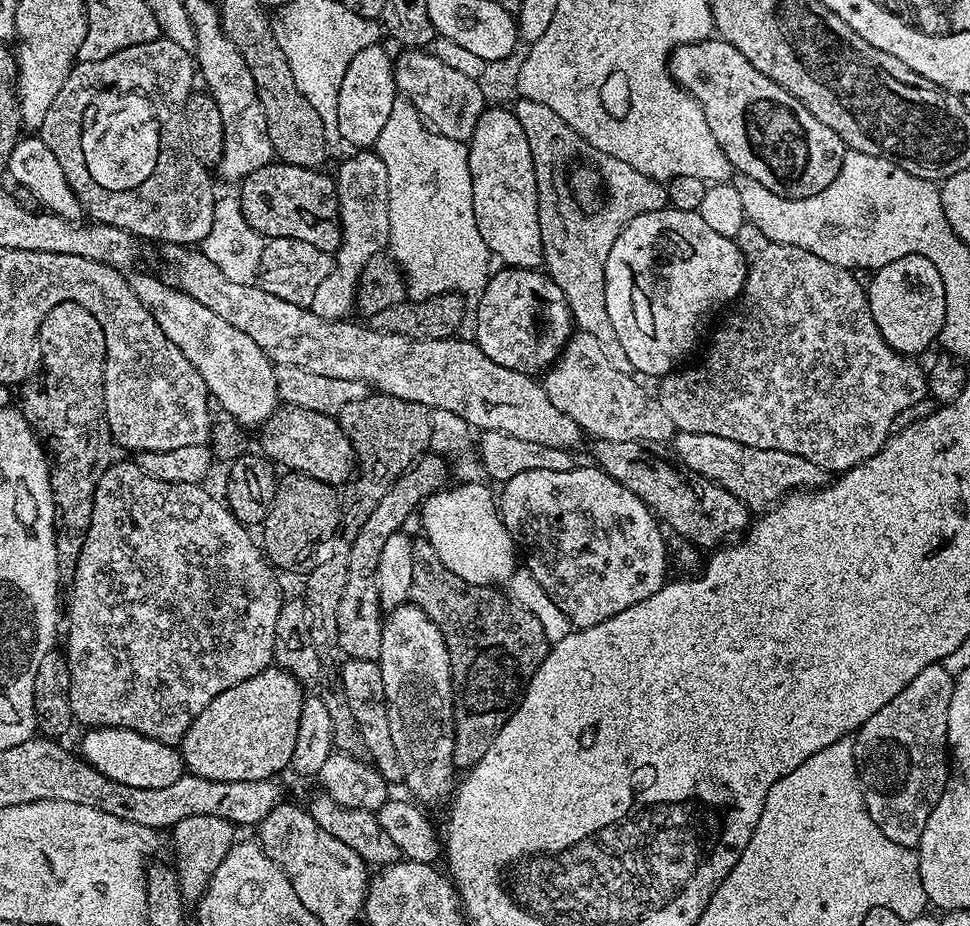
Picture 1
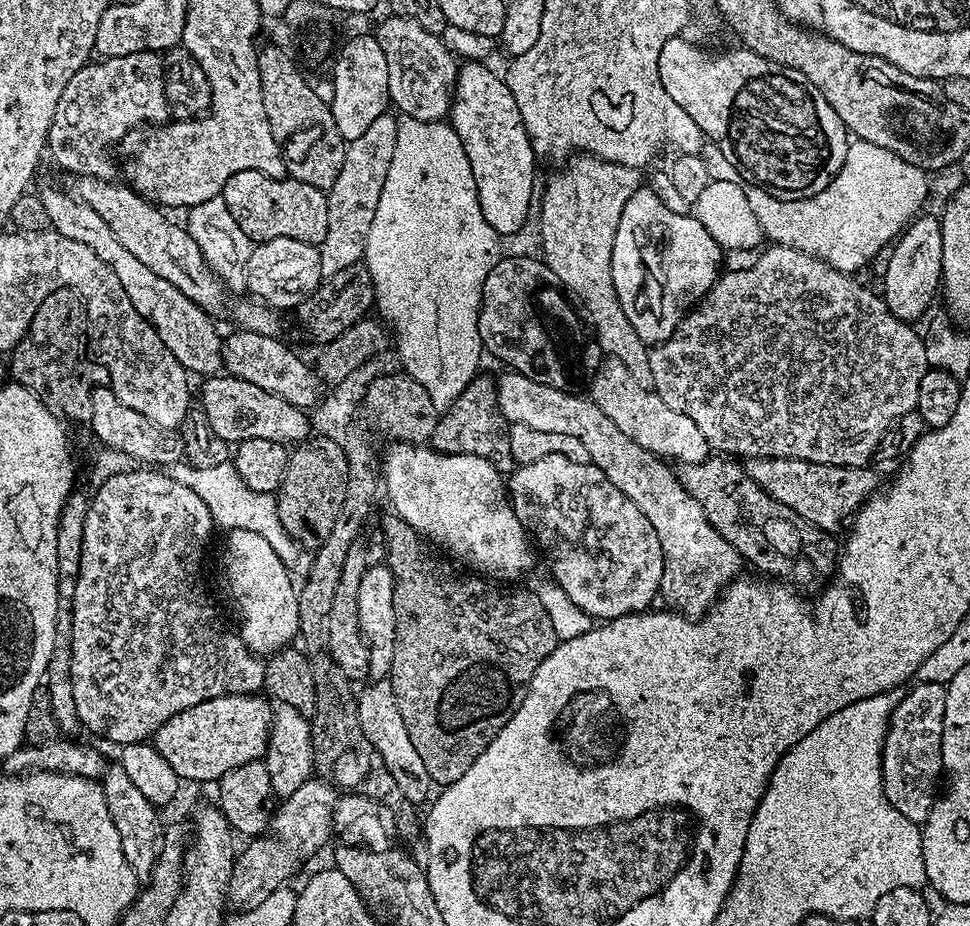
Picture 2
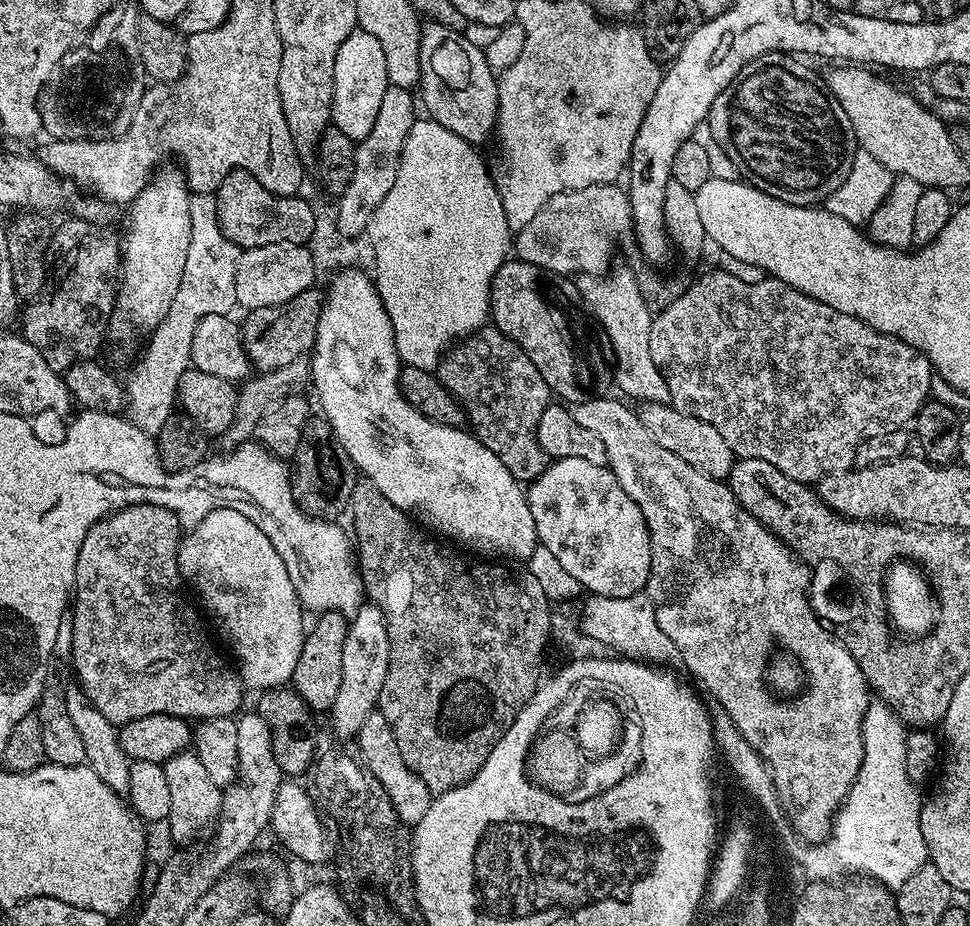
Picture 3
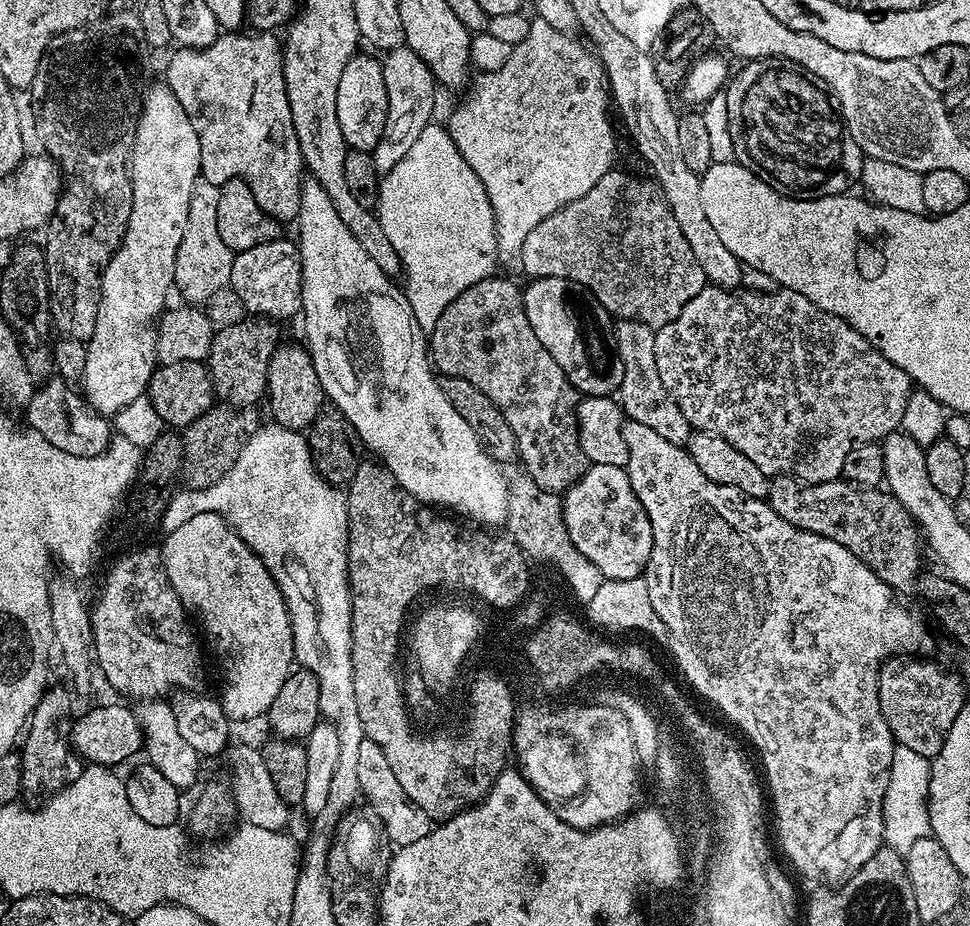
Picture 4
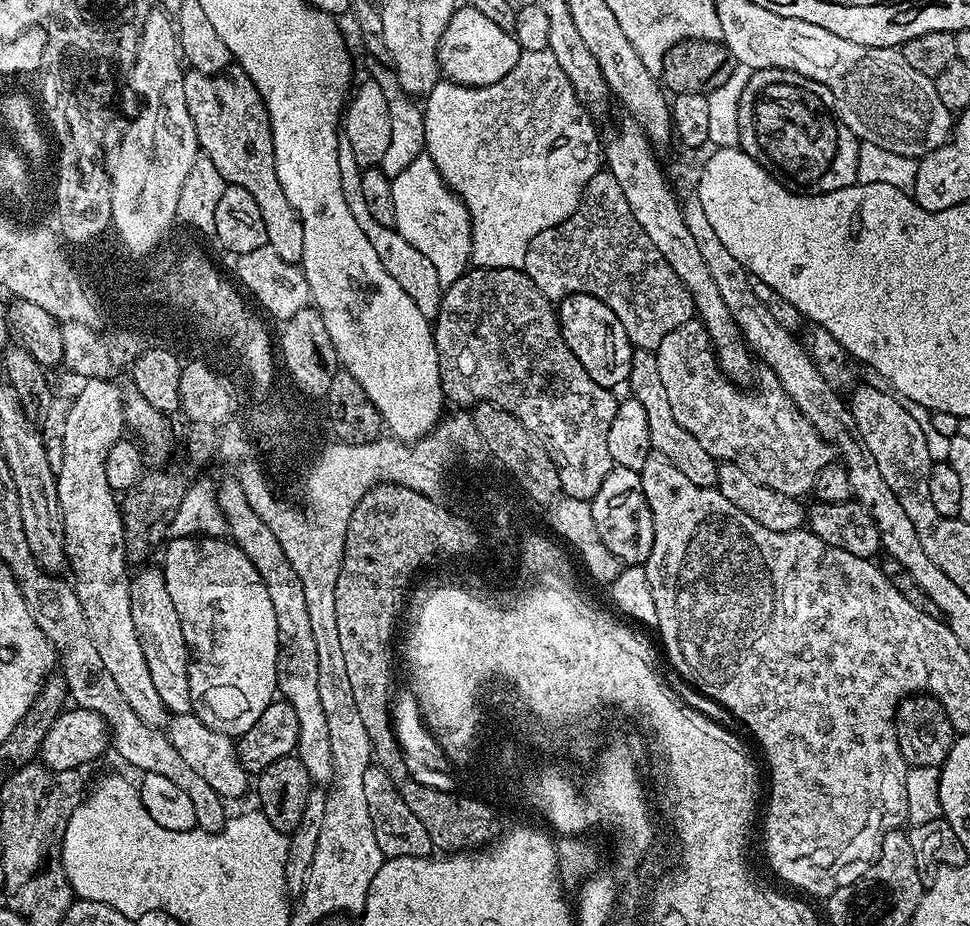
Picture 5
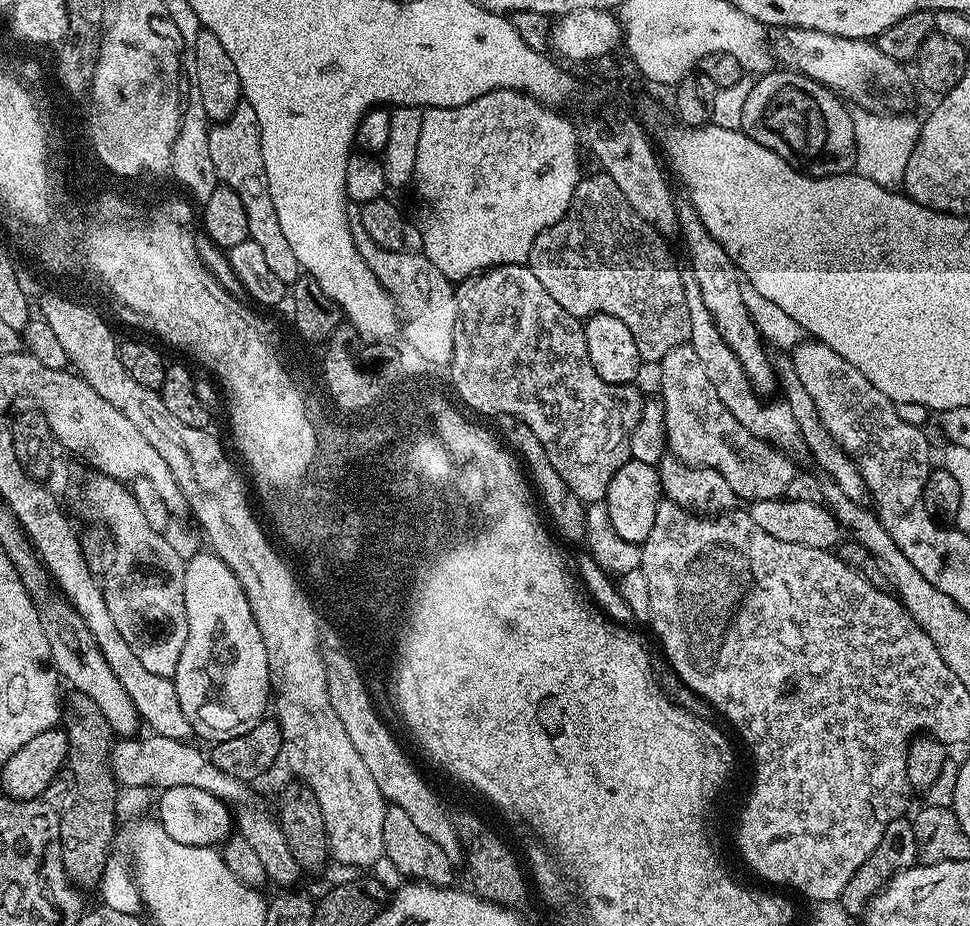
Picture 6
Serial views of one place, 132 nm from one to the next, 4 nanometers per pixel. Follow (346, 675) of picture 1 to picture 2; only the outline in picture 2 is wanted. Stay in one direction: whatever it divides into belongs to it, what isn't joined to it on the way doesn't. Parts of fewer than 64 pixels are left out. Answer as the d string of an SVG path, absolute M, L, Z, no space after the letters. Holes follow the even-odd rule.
M376 678L371 681L365 692L359 693L356 705L358 706L358 722L362 722L362 734L370 738L370 746L382 754L382 762L390 774L394 774L402 794L410 798L414 805L423 805L424 799L429 799L428 791L434 788L430 774L422 763L418 750L414 750L414 742L410 742L410 734L406 730L406 722L402 722L402 710L398 710L398 698L392 689L392 681L388 678Z

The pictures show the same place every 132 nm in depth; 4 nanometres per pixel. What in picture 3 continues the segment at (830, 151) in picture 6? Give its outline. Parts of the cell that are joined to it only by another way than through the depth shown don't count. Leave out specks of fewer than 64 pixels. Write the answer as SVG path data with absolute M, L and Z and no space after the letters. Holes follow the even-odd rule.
M767 52L754 58L738 78L714 98L706 123L714 130L718 146L722 146L731 158L735 171L747 183L787 204L816 206L827 201L828 196L846 182L858 145L850 118L846 110L842 110L838 98L828 91L821 73L819 76L803 63L807 64L803 59L783 52Z

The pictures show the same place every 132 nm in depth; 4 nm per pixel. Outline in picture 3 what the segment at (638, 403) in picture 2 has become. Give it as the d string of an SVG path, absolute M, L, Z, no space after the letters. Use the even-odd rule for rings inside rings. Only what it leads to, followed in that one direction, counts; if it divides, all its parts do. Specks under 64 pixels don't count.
M645 403L641 408L644 409L639 409L639 418L646 430L650 430L650 438L654 438L654 442L658 442L662 450L678 454L682 462L690 462L690 466L716 480L727 481L731 477L737 457L730 450L730 446L726 446L726 438L722 438L722 434L718 434L718 430L714 430L710 422L702 422L702 418L680 412L671 403Z

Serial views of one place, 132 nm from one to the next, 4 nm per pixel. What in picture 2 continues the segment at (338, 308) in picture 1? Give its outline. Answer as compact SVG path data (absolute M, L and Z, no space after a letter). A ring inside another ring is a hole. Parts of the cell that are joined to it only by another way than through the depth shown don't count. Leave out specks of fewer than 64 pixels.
M385 114L374 118L366 134L345 147L342 174L338 174L338 182L334 182L334 186L326 192L330 218L326 225L326 238L318 245L322 277L333 276L338 274L338 270L346 270L346 266L363 261L366 234L370 234L370 222L374 222L374 210L378 210L378 198L382 198L386 170L390 170L390 158L394 158L397 142L397 117Z

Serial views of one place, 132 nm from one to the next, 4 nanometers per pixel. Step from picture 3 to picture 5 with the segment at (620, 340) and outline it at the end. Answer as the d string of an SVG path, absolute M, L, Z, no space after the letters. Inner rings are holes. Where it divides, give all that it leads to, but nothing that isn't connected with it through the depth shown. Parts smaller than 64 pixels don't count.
M641 349L633 351L631 370L626 384L627 387L630 386L631 397L641 402L646 413L653 451L678 467L678 470L695 485L707 488L715 487L719 463L712 455L706 453L706 450L699 445L698 440L685 427L679 425L667 399L666 389L663 388L662 378L659 377L657 358L653 351Z

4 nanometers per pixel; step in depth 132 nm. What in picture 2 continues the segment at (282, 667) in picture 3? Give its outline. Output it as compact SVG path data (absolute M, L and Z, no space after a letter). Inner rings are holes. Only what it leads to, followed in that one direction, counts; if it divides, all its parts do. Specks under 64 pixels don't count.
M233 528L225 536L228 537L224 540L224 561L220 564L220 588L236 611L240 623L238 634L244 639L244 645L257 656L267 658L289 647L299 637L300 593L297 585L292 585L293 573L274 554L274 546L262 534Z

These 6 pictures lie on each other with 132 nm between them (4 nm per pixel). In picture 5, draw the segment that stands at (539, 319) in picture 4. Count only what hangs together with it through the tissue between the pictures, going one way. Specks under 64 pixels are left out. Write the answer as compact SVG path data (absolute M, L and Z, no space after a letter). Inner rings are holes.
M570 294L559 301L558 319L566 346L570 346L574 358L582 362L586 374L590 374L598 386L619 389L619 384L623 385L630 374L634 347L614 310L590 294Z

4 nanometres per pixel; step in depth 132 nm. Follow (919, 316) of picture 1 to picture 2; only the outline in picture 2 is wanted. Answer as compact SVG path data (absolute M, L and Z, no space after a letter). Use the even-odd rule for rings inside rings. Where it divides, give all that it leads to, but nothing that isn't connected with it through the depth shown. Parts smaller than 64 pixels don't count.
M921 214L900 233L891 247L882 295L894 318L916 322L942 288L942 226L937 217Z

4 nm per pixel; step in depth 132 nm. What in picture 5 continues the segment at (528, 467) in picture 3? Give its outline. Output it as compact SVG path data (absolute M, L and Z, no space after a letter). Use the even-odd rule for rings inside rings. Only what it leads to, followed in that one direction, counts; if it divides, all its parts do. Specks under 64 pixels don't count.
M469 267L443 289L432 337L438 350L440 379L450 389L451 403L453 400L456 406L472 406L483 402L514 414L550 454L560 471L561 493L592 501L594 494L598 494L598 486L606 482L606 474L610 474L614 466L606 438L610 434L610 422L616 417L618 396L613 389L598 386L598 382L586 374L582 362L574 358L560 333L553 301L544 297L531 278L518 268Z

